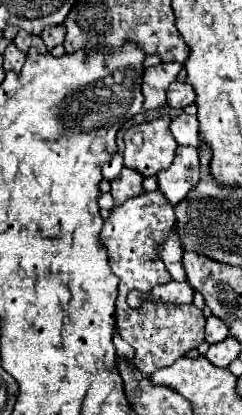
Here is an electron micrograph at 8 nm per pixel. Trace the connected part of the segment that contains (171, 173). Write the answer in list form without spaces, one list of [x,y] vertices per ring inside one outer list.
[[[178,146],[172,166],[160,172],[156,178],[160,192],[174,206],[180,204],[186,198],[188,190],[192,190],[192,186],[196,186],[196,182],[200,180],[198,150],[194,146]]]

